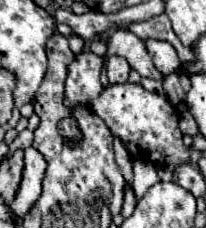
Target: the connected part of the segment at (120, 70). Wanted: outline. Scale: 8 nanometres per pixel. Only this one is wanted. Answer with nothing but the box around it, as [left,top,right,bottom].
[106,56,130,84]

